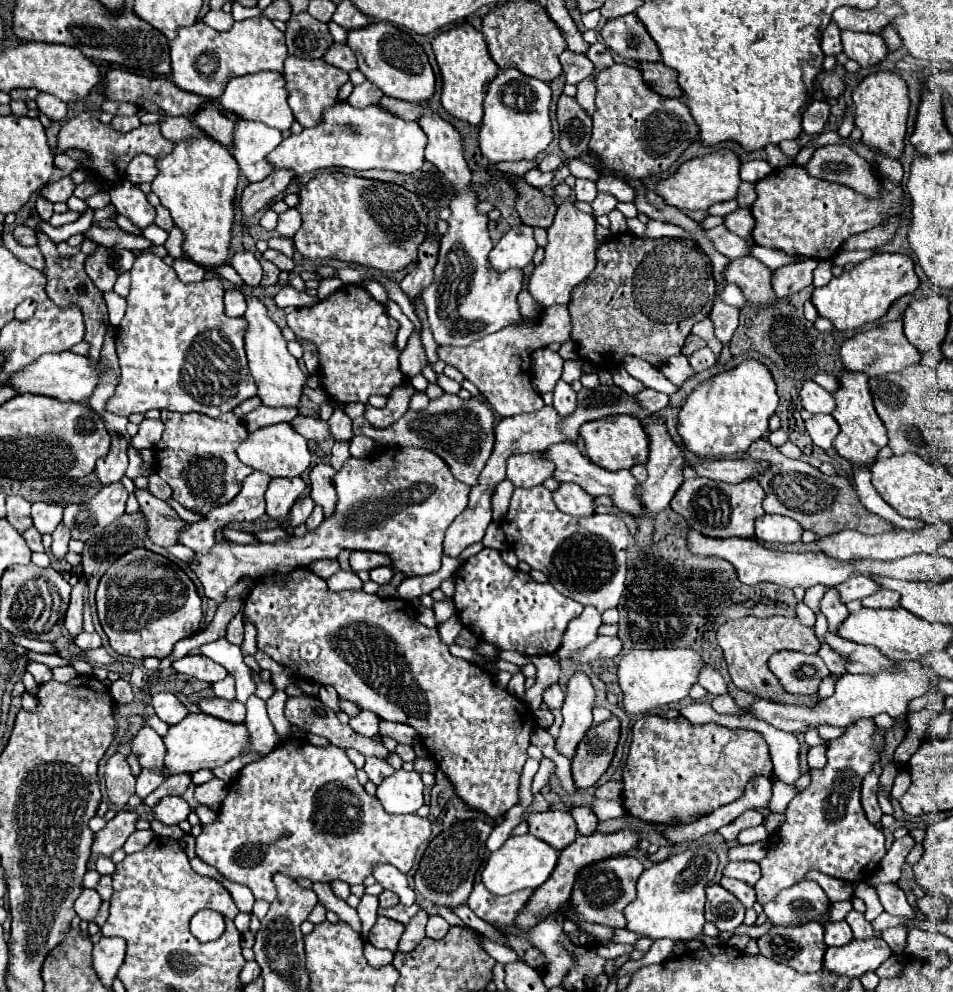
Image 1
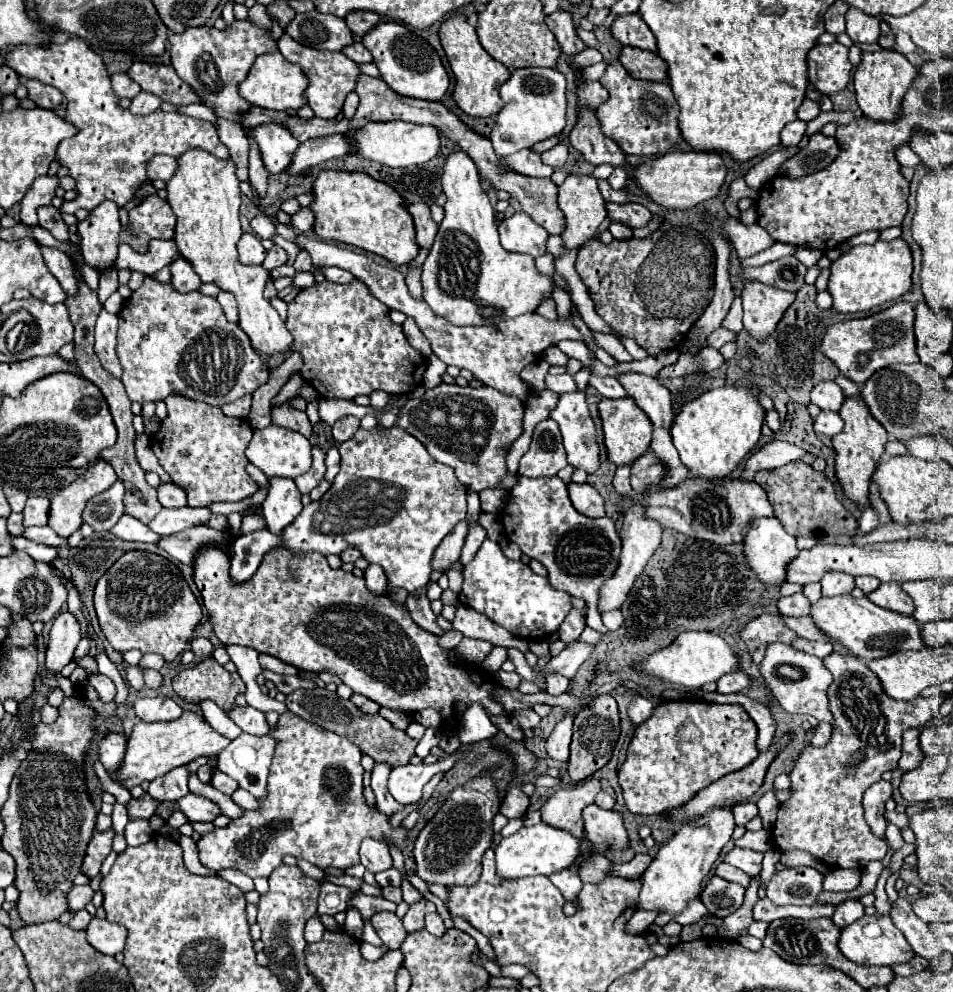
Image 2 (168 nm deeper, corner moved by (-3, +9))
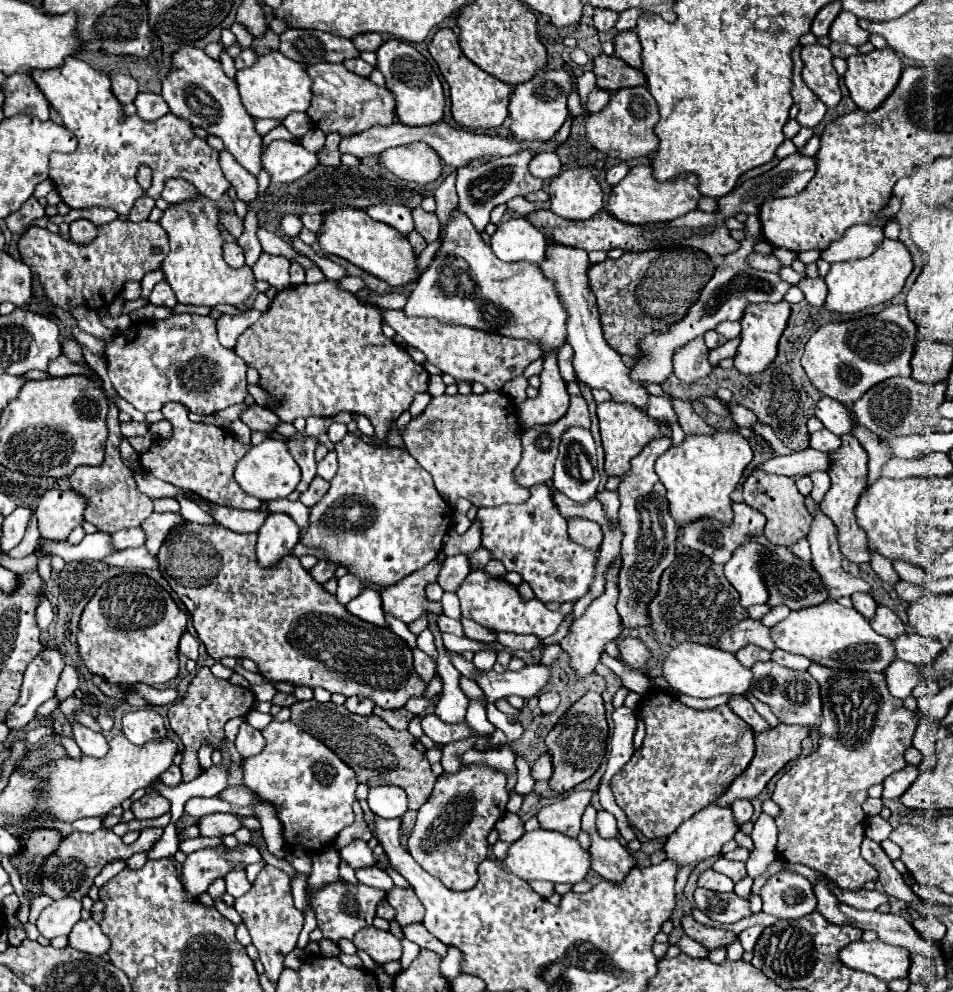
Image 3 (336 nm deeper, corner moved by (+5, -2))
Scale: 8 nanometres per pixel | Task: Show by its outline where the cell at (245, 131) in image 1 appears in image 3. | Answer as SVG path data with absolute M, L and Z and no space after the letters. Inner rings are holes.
M272 141L262 151L262 165L268 171L272 183L290 183L314 169L318 159L300 143Z

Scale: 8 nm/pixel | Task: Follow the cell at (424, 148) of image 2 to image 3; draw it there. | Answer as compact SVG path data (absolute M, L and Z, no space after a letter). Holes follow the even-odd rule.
M410 143L400 147L390 147L384 153L376 157L378 165L386 167L390 173L404 181L416 181L416 183L432 183L440 171L440 157L436 151L432 151L426 143Z

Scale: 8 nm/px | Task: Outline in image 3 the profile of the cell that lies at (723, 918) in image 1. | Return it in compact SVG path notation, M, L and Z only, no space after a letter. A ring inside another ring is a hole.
M708 889L694 891L696 907L718 923L736 923L742 917L750 915L750 903L740 899L736 893L716 893Z

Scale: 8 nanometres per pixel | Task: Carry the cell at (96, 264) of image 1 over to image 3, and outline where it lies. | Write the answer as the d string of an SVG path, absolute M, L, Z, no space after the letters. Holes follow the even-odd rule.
M78 219L70 223L70 239L76 245L88 245L96 239L96 235L98 235L98 225L94 225L88 219Z

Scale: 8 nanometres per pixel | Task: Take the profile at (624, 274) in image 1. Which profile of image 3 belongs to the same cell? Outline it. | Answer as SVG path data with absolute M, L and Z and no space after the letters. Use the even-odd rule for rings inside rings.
M698 249L626 251L620 259L590 265L588 281L598 301L606 343L620 355L638 357L640 341L650 333L666 333L670 325L682 321L712 275L712 259Z

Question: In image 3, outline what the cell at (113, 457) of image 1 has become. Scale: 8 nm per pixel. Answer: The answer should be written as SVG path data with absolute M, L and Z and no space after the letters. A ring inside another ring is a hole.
M74 489L46 491L36 507L40 535L46 539L64 541L70 535L70 531L84 521L86 507L88 497L76 493Z

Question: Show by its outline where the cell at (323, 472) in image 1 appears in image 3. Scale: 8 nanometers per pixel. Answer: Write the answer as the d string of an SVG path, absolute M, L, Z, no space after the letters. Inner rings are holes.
M330 451L322 461L318 461L318 475L326 481L330 481L338 471L338 463L336 463L336 453Z

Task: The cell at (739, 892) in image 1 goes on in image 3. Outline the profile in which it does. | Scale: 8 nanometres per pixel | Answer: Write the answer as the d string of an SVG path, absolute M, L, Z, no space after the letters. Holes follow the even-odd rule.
M708 869L708 871L704 871L700 875L698 887L710 889L710 891L718 891L718 893L730 893L730 891L734 891L732 879L726 877L726 875L722 875L722 873L716 873L714 869Z

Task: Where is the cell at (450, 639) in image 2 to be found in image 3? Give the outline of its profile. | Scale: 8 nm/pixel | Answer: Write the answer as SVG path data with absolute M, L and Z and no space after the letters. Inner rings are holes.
M414 649L414 667L416 667L416 671L418 671L418 675L426 681L426 683L430 683L430 679L434 677L434 673L436 673L436 663L432 661L432 657L430 655L426 655L422 649Z

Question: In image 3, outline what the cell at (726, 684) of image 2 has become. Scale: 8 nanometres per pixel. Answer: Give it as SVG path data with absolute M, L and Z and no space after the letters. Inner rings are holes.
M732 695L730 701L728 701L728 707L730 707L738 717L742 717L756 733L768 729L768 723L754 711L752 703L750 703L744 695Z

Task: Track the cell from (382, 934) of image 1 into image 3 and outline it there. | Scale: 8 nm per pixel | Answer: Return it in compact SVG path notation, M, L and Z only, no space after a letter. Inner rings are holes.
M366 927L352 939L358 949L364 949L376 963L390 963L402 957L400 941L390 933L376 927Z

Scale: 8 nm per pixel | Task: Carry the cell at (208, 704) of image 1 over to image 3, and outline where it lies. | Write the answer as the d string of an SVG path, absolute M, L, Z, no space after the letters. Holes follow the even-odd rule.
M242 723L240 725L240 731L236 735L236 749L238 753L246 759L246 757L252 757L256 753L260 753L264 749L264 737L258 729L254 729L250 723Z

